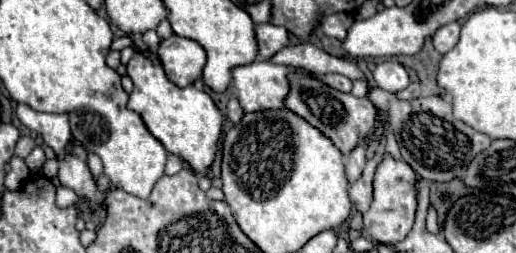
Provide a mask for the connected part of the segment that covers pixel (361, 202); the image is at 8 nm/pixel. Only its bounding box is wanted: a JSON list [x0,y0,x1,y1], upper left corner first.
[349,139,385,213]

